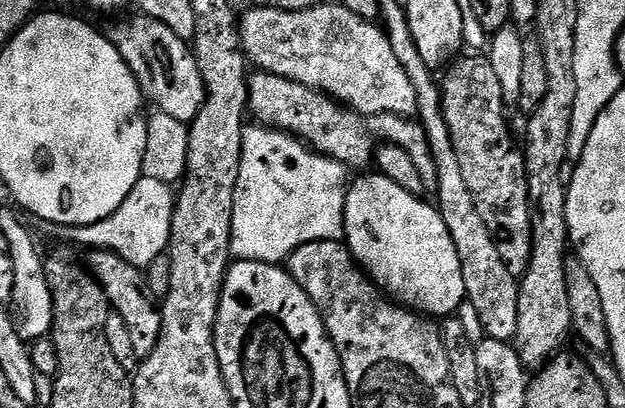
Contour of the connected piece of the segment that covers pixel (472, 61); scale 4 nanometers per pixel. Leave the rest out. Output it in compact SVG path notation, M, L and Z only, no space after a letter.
M466 56L458 57L456 61L444 71L444 74L446 73L445 82L443 78L443 81L440 83L441 111L445 113L445 123L451 132L455 156L459 160L459 172L463 172L463 181L466 182L467 188L471 188L471 196L475 200L475 206L479 212L479 216L483 216L483 224L487 224L487 232L491 232L491 236L499 248L499 256L503 256L503 264L507 264L507 268L513 273L513 277L520 280L527 272L529 261L531 260L531 248L533 247L533 219L535 217L533 203L529 201L529 173L525 167L525 156L518 147L517 150L513 147L513 138L509 135L508 124L505 123L505 109L507 109L507 103L503 96L503 88L499 88L499 76L495 76L493 62L485 56L469 56L473 58L465 57Z

